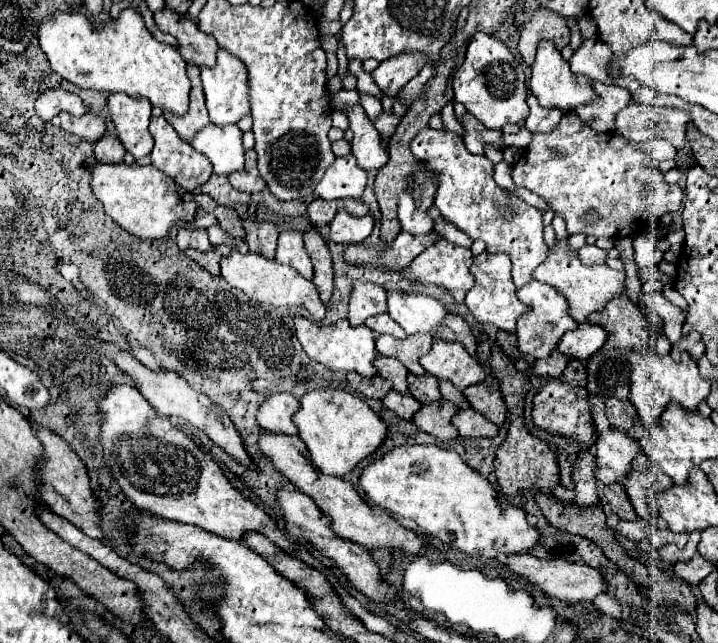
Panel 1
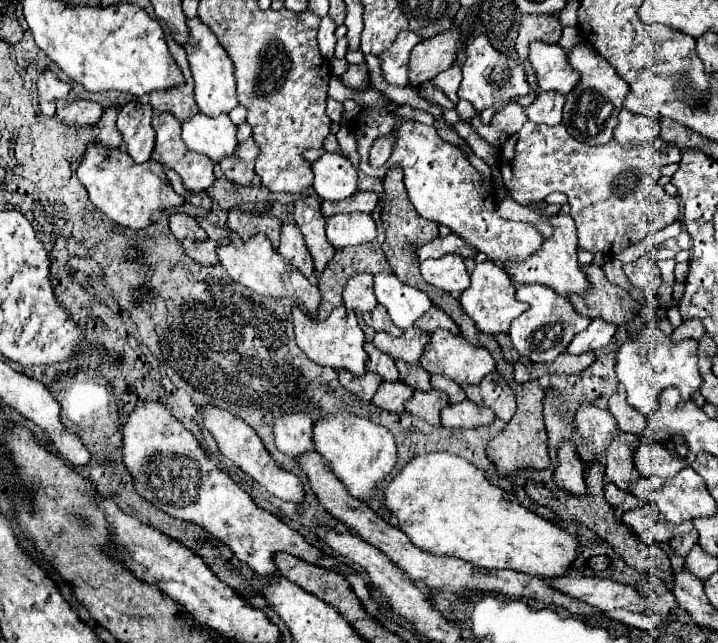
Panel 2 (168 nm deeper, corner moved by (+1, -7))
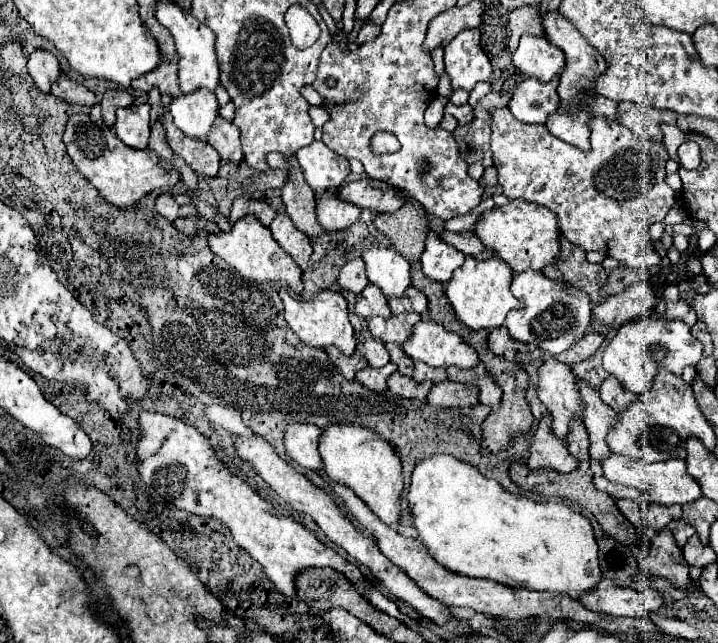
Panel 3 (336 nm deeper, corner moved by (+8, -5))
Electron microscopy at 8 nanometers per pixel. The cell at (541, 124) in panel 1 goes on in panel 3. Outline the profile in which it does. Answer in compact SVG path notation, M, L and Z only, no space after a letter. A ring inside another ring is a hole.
M528 77L522 81L512 95L508 109L512 115L524 123L546 123L548 115L556 109L558 103L558 79L550 83L540 83L538 79Z

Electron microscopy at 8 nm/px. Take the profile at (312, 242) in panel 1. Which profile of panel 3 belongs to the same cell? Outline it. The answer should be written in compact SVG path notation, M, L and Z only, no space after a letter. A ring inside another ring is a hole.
M290 155L290 177L282 187L282 201L292 223L306 233L308 237L320 237L322 227L316 221L316 195L304 181L304 173L296 163L296 157Z

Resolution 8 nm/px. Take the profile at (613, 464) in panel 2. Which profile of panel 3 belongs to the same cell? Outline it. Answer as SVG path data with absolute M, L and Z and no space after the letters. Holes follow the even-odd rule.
M578 381L578 387L582 391L582 403L584 403L582 421L590 435L590 455L596 461L604 461L612 455L612 451L606 443L606 435L616 425L620 415L616 411L612 411L608 405L604 405L604 401L600 399L600 393L596 389L592 389L580 381Z

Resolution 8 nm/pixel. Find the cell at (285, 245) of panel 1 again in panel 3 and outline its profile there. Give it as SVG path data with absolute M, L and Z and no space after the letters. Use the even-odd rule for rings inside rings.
M280 213L280 215L274 217L274 221L270 223L270 231L272 231L274 239L278 241L278 245L304 271L308 267L308 259L312 255L312 243L310 243L310 239L292 225L292 221L290 221L290 217L286 213Z

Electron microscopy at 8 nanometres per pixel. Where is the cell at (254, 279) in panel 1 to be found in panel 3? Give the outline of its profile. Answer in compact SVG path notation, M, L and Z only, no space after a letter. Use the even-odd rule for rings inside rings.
M244 217L244 219L236 221L228 233L208 235L208 245L210 245L214 255L224 259L228 265L232 265L244 279L250 279L250 281L284 281L284 283L288 283L288 287L296 295L302 295L302 291L304 291L302 269L274 241L270 229L260 225L256 219Z

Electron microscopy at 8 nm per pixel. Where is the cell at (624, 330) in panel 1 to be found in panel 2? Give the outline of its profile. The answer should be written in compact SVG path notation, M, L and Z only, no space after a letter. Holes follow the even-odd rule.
M581 265L583 273L591 281L591 293L587 297L571 297L573 307L587 317L603 317L609 323L623 325L635 317L641 305L623 289L611 285L599 265Z

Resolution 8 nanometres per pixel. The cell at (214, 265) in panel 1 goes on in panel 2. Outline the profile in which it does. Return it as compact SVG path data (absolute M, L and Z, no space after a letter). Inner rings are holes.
M205 239L205 241L183 241L183 249L187 255L191 255L195 261L199 261L201 265L217 265L217 247L223 245L227 241L213 241L213 239Z

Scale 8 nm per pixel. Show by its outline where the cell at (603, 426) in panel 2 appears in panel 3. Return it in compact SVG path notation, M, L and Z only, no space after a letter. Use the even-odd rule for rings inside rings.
M548 359L540 367L540 387L538 397L552 415L552 433L558 439L566 439L570 433L570 423L582 417L580 389L576 387L576 377L570 367Z

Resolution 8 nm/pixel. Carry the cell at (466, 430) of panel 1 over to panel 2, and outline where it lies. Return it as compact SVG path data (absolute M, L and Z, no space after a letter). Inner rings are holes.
M465 399L459 405L445 405L441 413L441 425L453 429L453 427L481 427L493 423L495 413L487 407L479 407L473 401Z

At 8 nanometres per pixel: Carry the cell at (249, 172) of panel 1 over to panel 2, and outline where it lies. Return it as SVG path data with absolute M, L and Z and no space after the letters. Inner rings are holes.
M247 139L245 143L239 143L237 145L237 151L235 155L231 157L223 157L219 161L223 173L227 175L227 179L231 179L233 183L239 183L239 185L249 185L255 181L255 171L253 171L253 161L257 159L259 155L259 149L255 145L253 139Z

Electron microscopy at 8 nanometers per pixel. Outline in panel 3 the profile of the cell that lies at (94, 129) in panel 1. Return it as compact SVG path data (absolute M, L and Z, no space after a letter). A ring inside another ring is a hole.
M62 75L62 77L56 81L56 85L52 85L52 93L54 93L58 99L62 99L62 101L66 101L66 103L72 103L72 105L92 107L92 105L98 103L98 101L96 101L96 95L94 95L92 91L88 91L86 87L82 87L82 85L78 85L76 81L68 79L66 75Z

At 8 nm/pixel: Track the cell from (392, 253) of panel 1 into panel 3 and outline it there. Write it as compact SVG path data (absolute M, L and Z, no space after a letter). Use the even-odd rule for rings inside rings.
M444 231L440 237L448 245L456 247L458 251L462 251L464 255L470 255L470 257L480 257L482 255L482 259L490 257L490 251L482 247L480 239L472 231L466 231L466 233L448 233L448 231Z

